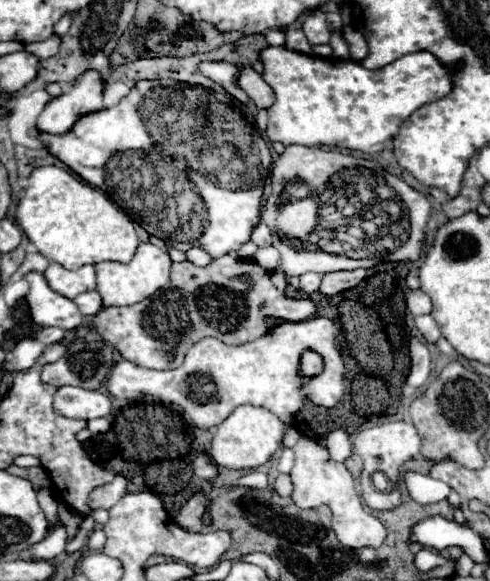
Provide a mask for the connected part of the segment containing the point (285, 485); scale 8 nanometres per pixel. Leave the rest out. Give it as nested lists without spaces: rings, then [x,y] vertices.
[[[279,475],[277,481],[275,481],[275,487],[273,487],[281,497],[289,497],[291,491],[293,491],[293,485],[291,485],[291,477],[289,475]]]

